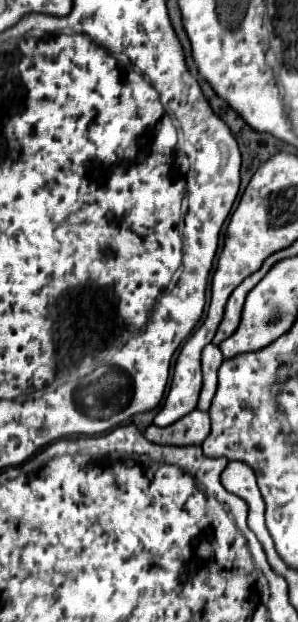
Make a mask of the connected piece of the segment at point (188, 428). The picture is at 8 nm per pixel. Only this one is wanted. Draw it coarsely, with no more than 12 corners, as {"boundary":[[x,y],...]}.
{"boundary":[[192,411],[168,425],[148,425],[144,435],[160,445],[200,445],[210,415]]}

